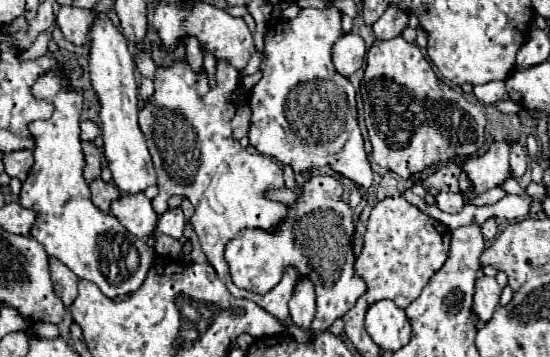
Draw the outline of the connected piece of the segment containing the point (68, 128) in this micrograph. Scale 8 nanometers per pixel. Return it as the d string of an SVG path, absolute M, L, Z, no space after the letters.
M65 60L41 74L31 86L31 94L37 100L49 100L55 110L49 120L35 120L29 124L29 132L35 142L35 164L21 184L19 202L35 212L37 218L31 226L31 236L45 246L49 256L59 258L79 278L95 282L105 296L121 298L143 284L147 268L151 266L151 260L155 260L155 250L137 236L131 236L131 232L127 232L113 214L103 214L91 202L89 184L83 178L85 156L79 138L83 90L63 86L63 80L69 80L73 66L73 60Z

